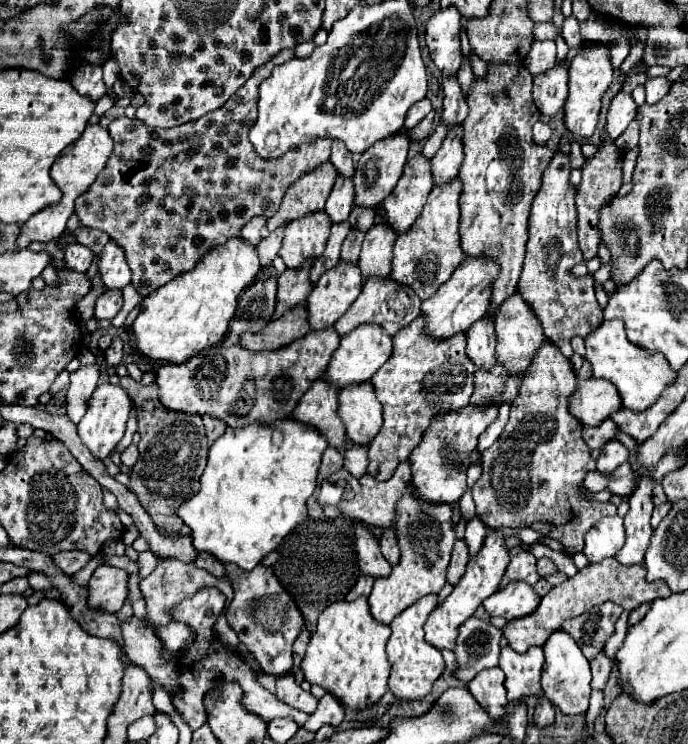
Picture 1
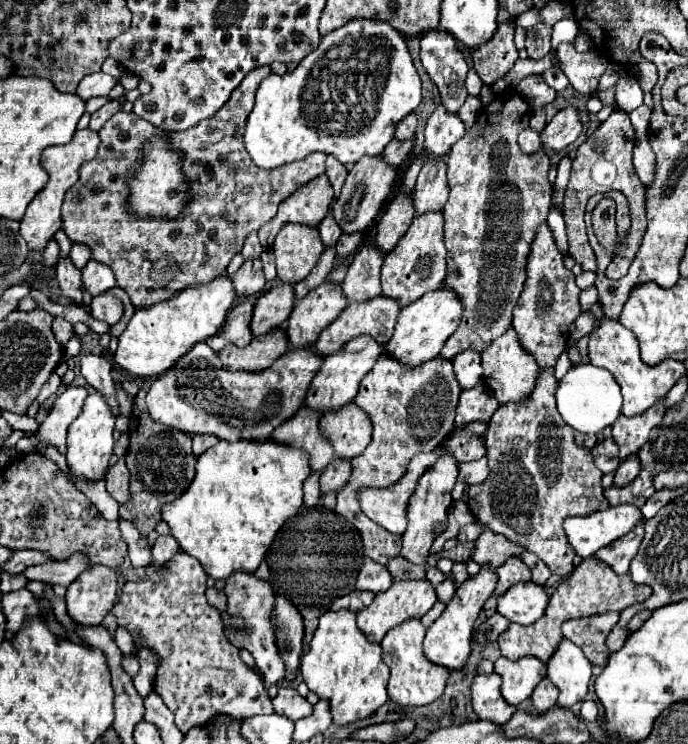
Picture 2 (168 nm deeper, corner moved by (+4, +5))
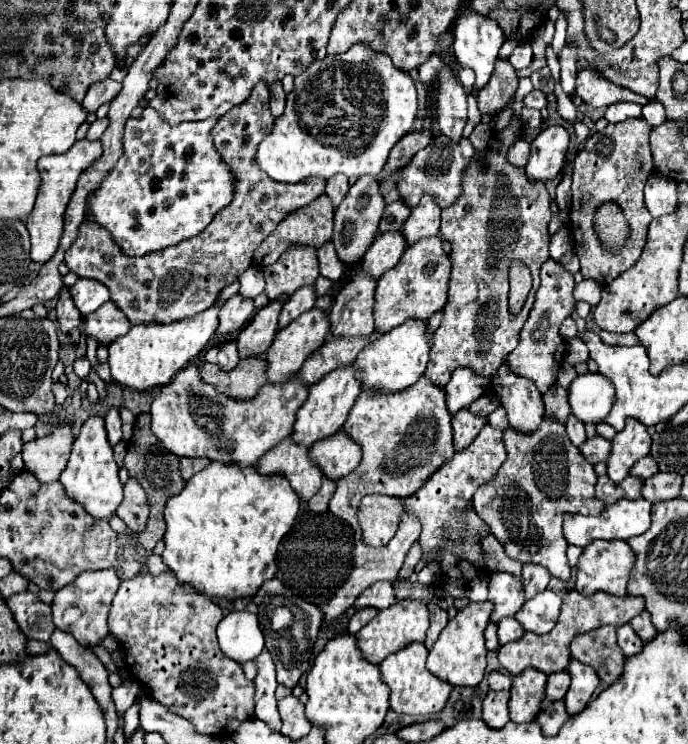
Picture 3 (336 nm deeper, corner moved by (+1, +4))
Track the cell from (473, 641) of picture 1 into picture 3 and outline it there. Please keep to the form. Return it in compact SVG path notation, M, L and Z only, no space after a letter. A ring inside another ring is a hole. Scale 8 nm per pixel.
M504 618L504 622L498 624L498 638L500 644L508 644L508 642L516 642L518 638L524 636L524 628L518 624L516 618Z

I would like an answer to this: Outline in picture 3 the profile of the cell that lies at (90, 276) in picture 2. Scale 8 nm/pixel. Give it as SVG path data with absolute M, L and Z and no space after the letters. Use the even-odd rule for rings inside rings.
M78 278L78 282L70 290L70 296L82 316L92 314L104 302L108 302L108 290L104 290L104 286L100 286L100 282L92 282L86 278Z

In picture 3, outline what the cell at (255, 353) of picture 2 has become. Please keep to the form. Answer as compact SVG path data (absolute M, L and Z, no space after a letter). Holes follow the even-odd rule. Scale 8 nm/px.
M244 358L230 374L220 374L218 366L202 364L200 376L206 384L212 384L220 394L236 400L252 400L256 392L266 384L266 360Z

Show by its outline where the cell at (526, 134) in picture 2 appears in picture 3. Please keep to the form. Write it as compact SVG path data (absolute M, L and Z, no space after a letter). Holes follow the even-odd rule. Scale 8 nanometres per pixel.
M516 140L508 154L506 154L506 160L512 164L512 166L518 166L518 168L524 168L526 162L528 162L528 150L530 150L530 144L524 142L524 140Z

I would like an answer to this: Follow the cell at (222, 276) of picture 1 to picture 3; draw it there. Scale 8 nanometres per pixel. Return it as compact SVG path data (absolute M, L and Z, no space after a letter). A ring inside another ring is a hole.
M212 306L204 314L196 314L188 322L172 322L168 326L132 326L124 338L118 338L110 350L112 378L130 390L150 390L172 382L174 374L184 370L210 344L218 328L218 308Z

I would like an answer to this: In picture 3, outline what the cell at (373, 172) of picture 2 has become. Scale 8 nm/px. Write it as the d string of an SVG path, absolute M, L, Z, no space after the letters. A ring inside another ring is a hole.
M368 176L358 178L350 186L348 196L336 208L336 214L334 214L332 244L334 244L336 254L338 254L342 264L350 266L350 264L356 264L362 260L368 246L374 242L374 238L378 234L378 222L382 218L382 212L384 212L384 198L380 196L380 188L378 188L376 178L368 178Z

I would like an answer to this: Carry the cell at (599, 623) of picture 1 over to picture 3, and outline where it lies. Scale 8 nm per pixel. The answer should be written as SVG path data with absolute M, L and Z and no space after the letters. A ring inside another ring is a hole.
M604 626L572 640L572 658L592 666L600 680L610 686L624 672L624 654L616 642L616 628Z

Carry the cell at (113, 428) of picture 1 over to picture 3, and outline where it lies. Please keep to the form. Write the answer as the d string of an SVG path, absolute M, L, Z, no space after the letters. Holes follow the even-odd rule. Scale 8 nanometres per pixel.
M90 416L82 426L78 438L72 444L70 460L64 472L60 474L60 484L64 486L68 498L80 504L86 514L100 520L110 520L116 514L116 508L122 502L122 484L118 480L118 468L112 458L112 446L108 446L104 420L100 416Z

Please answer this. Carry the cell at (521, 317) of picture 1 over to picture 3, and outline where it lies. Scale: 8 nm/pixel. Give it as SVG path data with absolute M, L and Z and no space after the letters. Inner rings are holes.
M504 366L492 376L494 394L500 396L502 406L508 412L510 426L522 434L534 434L544 418L542 394L526 378L508 374Z

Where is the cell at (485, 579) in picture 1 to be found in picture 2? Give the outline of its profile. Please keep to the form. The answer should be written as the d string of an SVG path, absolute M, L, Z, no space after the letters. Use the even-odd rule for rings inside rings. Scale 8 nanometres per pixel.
M485 563L485 565L481 565L477 575L467 577L459 585L455 597L445 607L443 615L427 629L427 635L425 635L425 641L423 641L423 653L425 653L425 657L429 661L439 663L439 665L443 665L447 669L463 669L463 665L465 665L465 661L467 661L467 657L471 653L473 623L475 623L479 611L483 609L483 603L493 593L495 583L497 583L497 573L495 573L495 569L489 563Z

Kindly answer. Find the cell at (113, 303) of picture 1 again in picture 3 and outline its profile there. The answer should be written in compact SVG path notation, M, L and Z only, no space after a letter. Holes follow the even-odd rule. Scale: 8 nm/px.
M106 302L96 312L88 314L84 334L86 338L94 338L98 346L110 346L116 338L124 336L130 330L130 322L112 306L112 302Z

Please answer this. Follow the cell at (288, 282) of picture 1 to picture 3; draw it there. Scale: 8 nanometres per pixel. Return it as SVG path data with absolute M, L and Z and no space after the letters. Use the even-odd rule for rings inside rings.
M270 302L254 314L250 324L242 328L242 332L236 338L240 358L260 358L266 354L276 336L280 308L282 302Z

